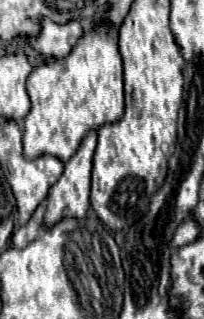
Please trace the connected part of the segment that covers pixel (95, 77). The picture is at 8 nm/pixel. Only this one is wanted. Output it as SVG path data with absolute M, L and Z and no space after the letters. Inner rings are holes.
M108 24L86 26L84 36L64 60L42 62L28 76L26 90L32 100L32 110L24 120L24 158L32 160L50 154L66 162L90 130L100 128L102 124L114 124L122 118L122 86L122 58Z

